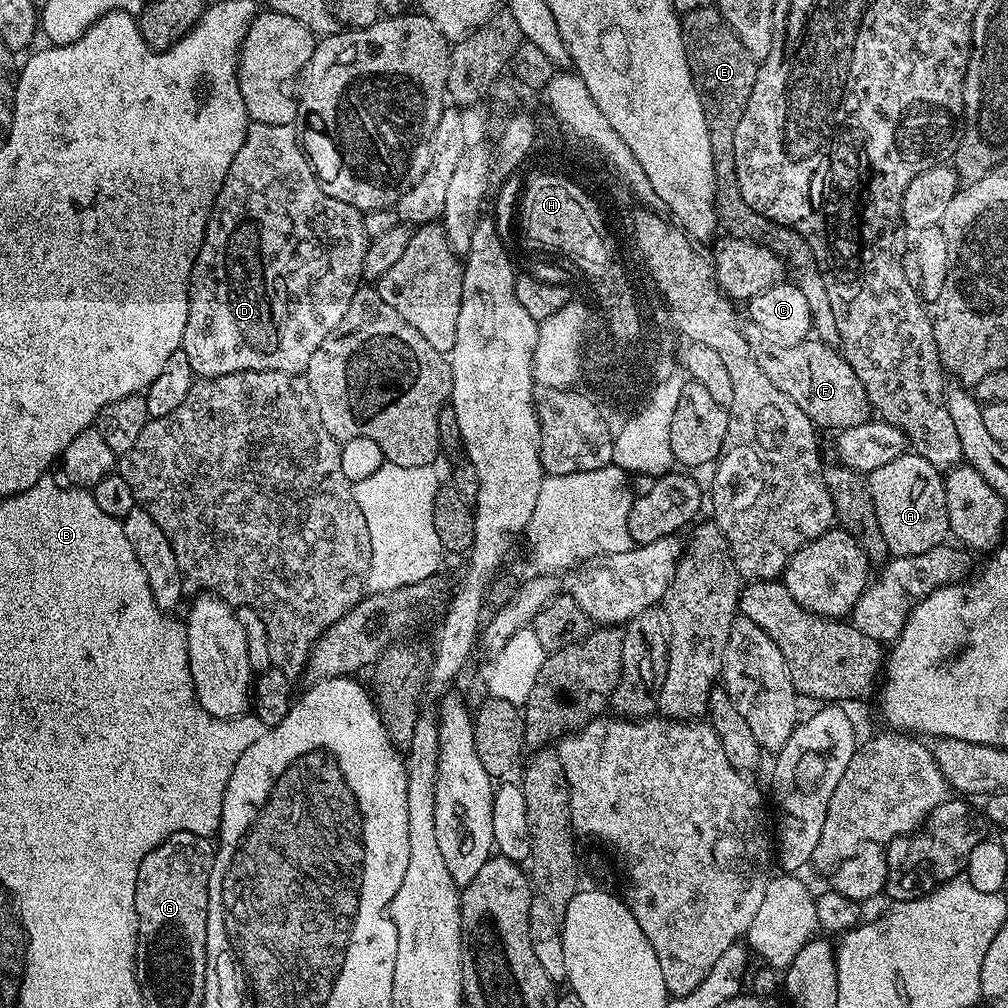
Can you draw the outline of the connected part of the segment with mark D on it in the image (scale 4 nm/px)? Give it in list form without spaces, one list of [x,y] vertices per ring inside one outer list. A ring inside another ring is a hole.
[[[249,123],[246,138],[238,150],[238,154],[234,154],[234,162],[230,162],[230,170],[222,182],[222,190],[216,196],[216,201],[212,207],[212,213],[210,214],[208,225],[204,231],[204,237],[202,238],[202,246],[198,250],[198,258],[194,262],[192,273],[188,279],[188,313],[186,314],[186,330],[182,334],[180,347],[186,354],[186,358],[190,358],[190,366],[192,367],[193,373],[200,378],[225,376],[226,374],[234,374],[235,372],[245,372],[246,370],[278,370],[279,372],[303,373],[305,369],[307,369],[310,357],[314,355],[314,350],[318,350],[318,346],[322,346],[322,342],[326,342],[326,334],[330,334],[330,330],[334,330],[334,326],[338,326],[338,322],[342,322],[342,314],[346,314],[347,308],[350,307],[350,298],[354,298],[357,288],[361,287],[362,277],[364,275],[362,262],[364,261],[364,255],[368,249],[368,242],[369,237],[367,233],[364,232],[364,216],[360,211],[346,202],[340,202],[338,198],[330,198],[330,194],[326,194],[326,190],[322,190],[320,181],[317,180],[316,173],[312,171],[312,166],[308,163],[307,156],[304,155],[304,149],[300,146],[300,137],[297,129],[293,127],[292,124],[274,126],[273,124]]]

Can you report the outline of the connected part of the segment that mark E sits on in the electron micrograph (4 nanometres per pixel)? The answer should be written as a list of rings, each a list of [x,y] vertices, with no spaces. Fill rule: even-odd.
[[[715,6],[695,8],[680,16],[682,42],[686,46],[686,62],[690,66],[692,81],[700,91],[700,101],[704,107],[706,126],[710,132],[710,150],[714,154],[716,171],[716,218],[721,229],[725,228],[729,237],[738,240],[754,240],[776,253],[786,265],[791,283],[806,294],[812,311],[812,330],[815,339],[824,344],[839,345],[838,322],[834,322],[834,310],[830,310],[830,294],[826,294],[824,276],[810,246],[792,228],[776,224],[758,215],[740,196],[738,178],[734,166],[734,130],[738,130],[738,118],[746,110],[750,90],[754,90],[757,61],[750,58],[746,46],[738,34],[728,25],[726,18]]]

